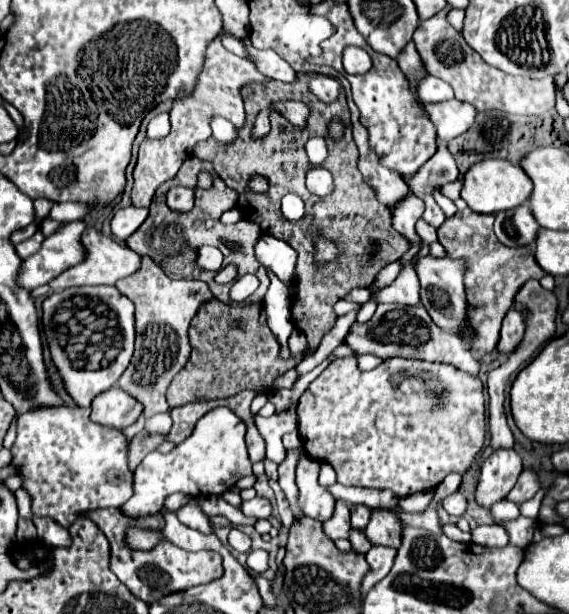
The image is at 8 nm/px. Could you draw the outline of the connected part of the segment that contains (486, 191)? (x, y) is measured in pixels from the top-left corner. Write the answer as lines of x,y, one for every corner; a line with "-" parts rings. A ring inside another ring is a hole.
487,159
471,165
471,169
465,173
461,197
475,213
499,213
523,205
529,199
531,189
533,183
519,165
513,165
505,159

